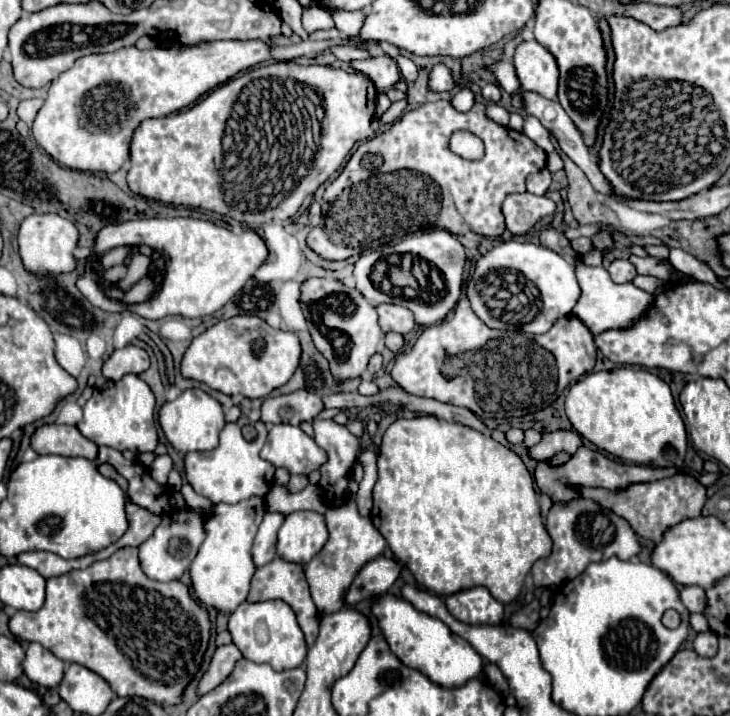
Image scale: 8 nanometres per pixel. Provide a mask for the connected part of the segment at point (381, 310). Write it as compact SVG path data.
M377 305L377 315L379 315L379 327L383 333L395 331L395 333L407 335L417 325L413 319L413 313L407 307L399 307L399 305Z

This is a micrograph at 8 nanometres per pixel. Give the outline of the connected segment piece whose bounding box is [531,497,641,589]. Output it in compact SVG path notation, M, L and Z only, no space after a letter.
M583 497L571 501L567 507L555 503L545 519L545 527L553 539L553 551L549 557L533 563L531 575L535 587L545 587L545 589L557 587L581 575L589 563L607 561L609 557L619 557L627 561L641 549L631 525L623 517L605 511L597 503Z

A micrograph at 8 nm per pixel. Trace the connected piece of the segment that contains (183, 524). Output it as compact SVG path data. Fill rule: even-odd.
M175 513L165 523L161 523L153 537L149 537L145 543L139 545L139 561L143 573L153 581L173 581L179 579L187 569L193 557L197 555L199 545L205 539L203 531L203 519L193 513Z

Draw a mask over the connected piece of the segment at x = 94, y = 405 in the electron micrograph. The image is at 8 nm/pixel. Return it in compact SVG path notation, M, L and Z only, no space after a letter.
M125 375L121 381L109 383L105 389L93 393L83 407L83 419L77 423L77 429L97 445L107 445L117 451L155 451L159 443L155 429L155 395L137 375Z

